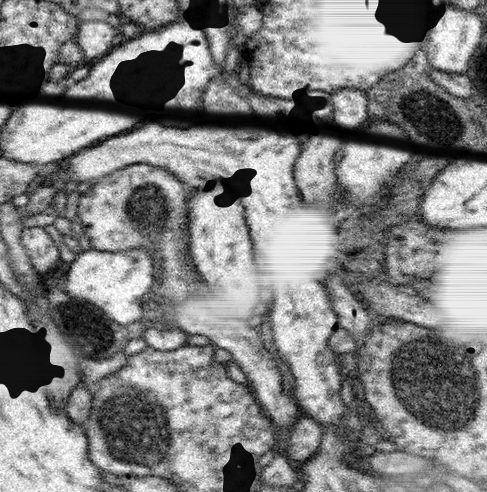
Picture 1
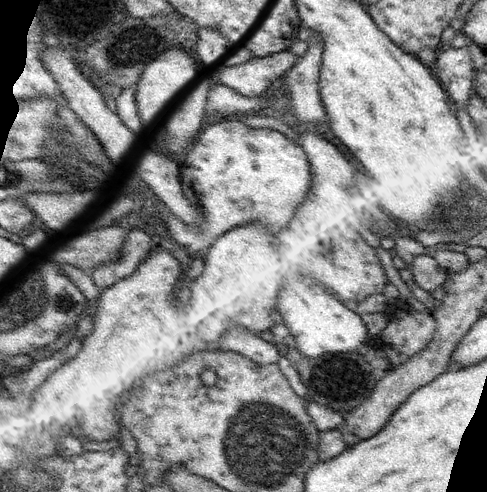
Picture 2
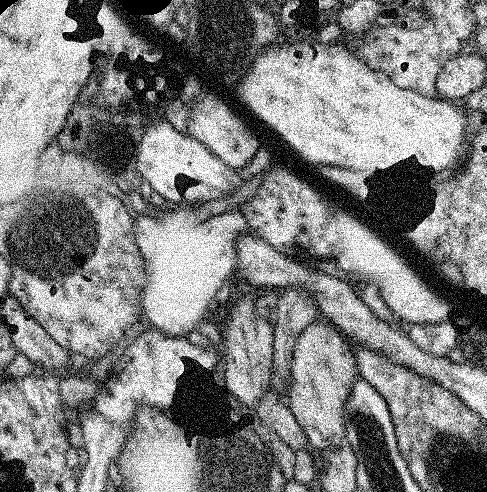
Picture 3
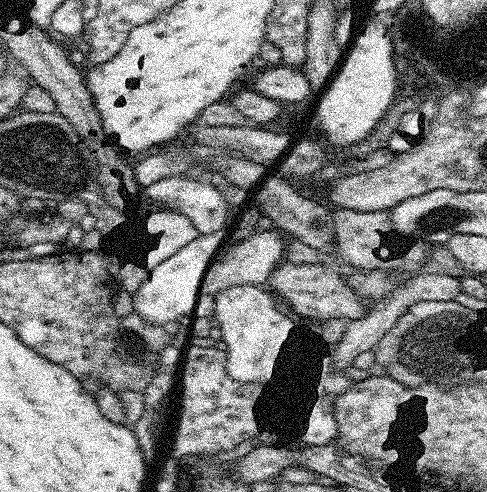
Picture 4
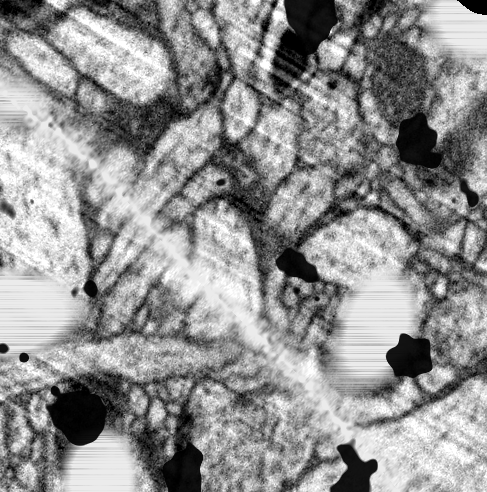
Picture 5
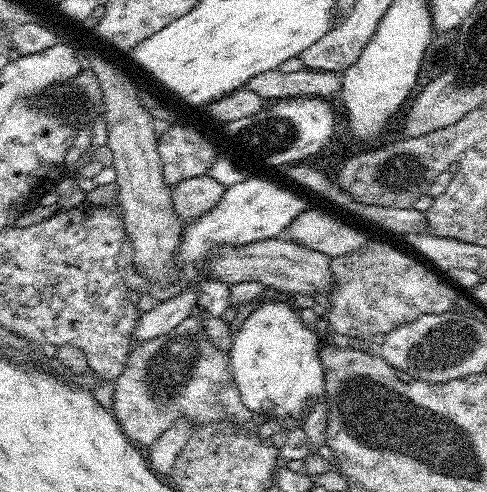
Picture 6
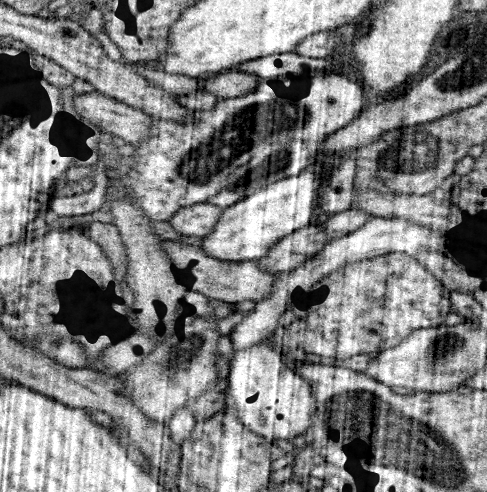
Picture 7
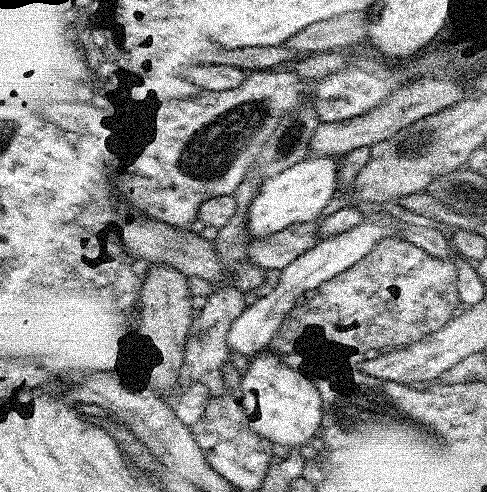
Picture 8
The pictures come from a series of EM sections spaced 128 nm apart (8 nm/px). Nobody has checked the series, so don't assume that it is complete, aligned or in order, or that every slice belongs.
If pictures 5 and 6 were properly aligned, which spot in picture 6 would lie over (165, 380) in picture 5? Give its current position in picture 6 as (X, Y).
(115, 172)

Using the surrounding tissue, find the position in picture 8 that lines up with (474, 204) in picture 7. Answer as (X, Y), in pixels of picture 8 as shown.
(479, 195)

